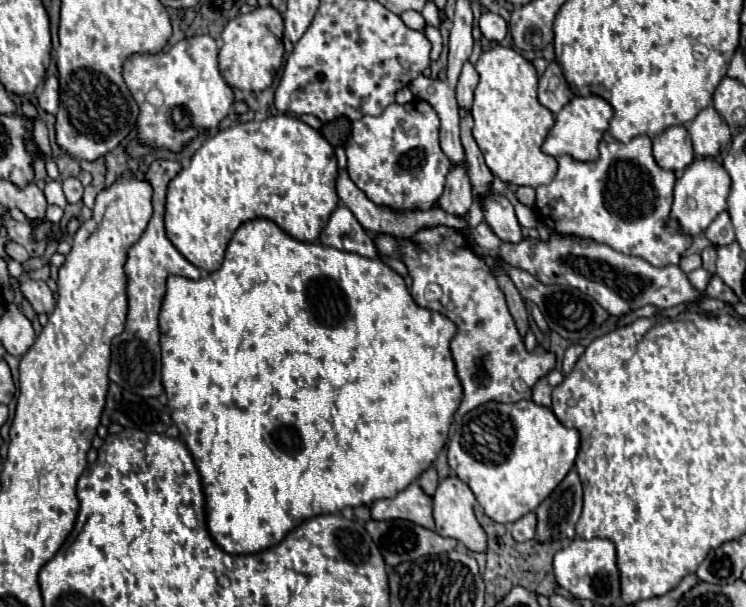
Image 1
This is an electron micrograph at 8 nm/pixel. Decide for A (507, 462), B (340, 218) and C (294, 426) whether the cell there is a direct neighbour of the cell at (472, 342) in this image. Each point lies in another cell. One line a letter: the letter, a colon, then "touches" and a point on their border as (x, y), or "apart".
A: touches (495, 401)
B: touches (375, 246)
C: touches (449, 342)

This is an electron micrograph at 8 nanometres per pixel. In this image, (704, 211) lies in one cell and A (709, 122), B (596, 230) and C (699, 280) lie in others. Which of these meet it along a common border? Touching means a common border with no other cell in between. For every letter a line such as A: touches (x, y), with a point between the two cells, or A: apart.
A: touches (706, 157)
B: touches (669, 214)
C: apart

